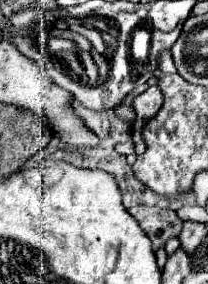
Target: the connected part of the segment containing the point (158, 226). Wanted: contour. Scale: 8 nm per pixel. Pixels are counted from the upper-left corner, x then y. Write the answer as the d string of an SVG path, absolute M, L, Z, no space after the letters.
M132 206L128 210L140 224L140 228L150 236L152 250L158 252L168 238L174 238L182 230L182 220L178 218L176 210L160 208L160 206Z

